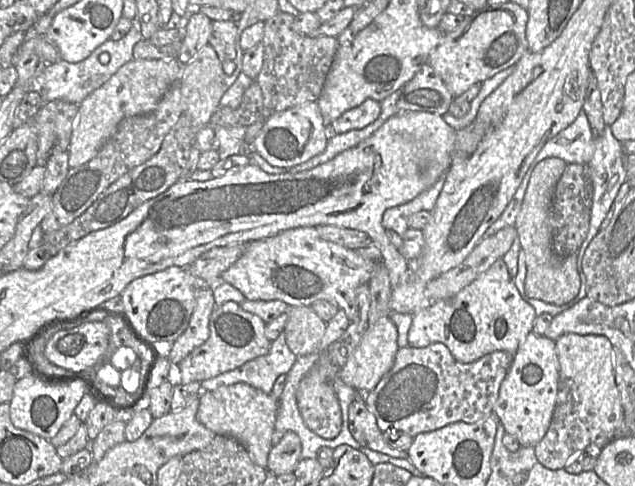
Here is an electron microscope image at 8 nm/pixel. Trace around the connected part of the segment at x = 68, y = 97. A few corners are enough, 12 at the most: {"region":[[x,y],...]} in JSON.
{"region":[[137,16],[119,40],[86,59],[48,64],[43,103],[79,105],[133,59],[143,40]]}

